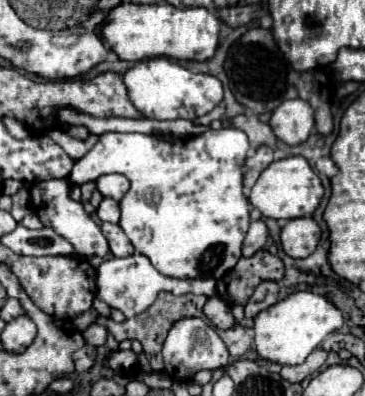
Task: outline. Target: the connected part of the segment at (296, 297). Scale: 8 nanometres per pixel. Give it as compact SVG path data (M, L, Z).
M295 291L283 301L271 305L255 317L255 347L261 359L275 361L279 365L303 363L321 341L343 327L343 313L325 297L311 291Z

